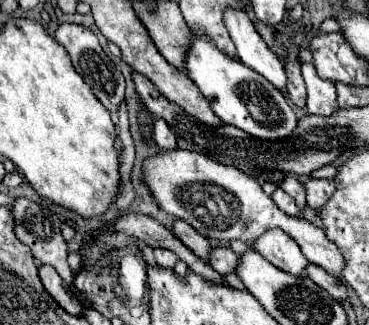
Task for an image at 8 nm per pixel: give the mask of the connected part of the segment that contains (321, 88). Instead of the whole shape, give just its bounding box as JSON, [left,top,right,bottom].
[302,64,338,116]

